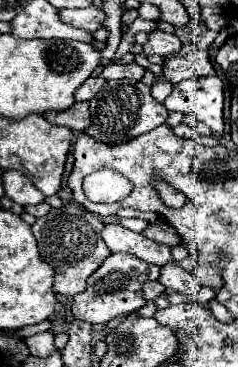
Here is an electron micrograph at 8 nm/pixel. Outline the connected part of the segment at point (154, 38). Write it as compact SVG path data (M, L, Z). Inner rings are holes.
M152 31L148 35L148 41L142 45L144 49L144 55L170 55L172 51L178 51L180 49L180 39L176 35L170 35L170 33L164 33L164 31Z

